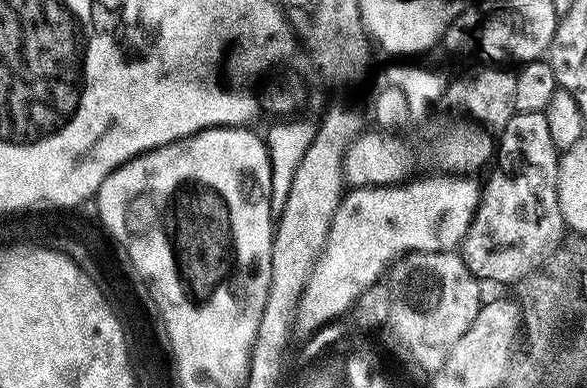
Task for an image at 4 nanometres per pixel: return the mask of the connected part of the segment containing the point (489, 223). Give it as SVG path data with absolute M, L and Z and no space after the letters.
M514 112L499 131L493 169L485 179L476 213L459 246L465 266L478 280L512 284L566 237L557 191L559 161L544 113Z

